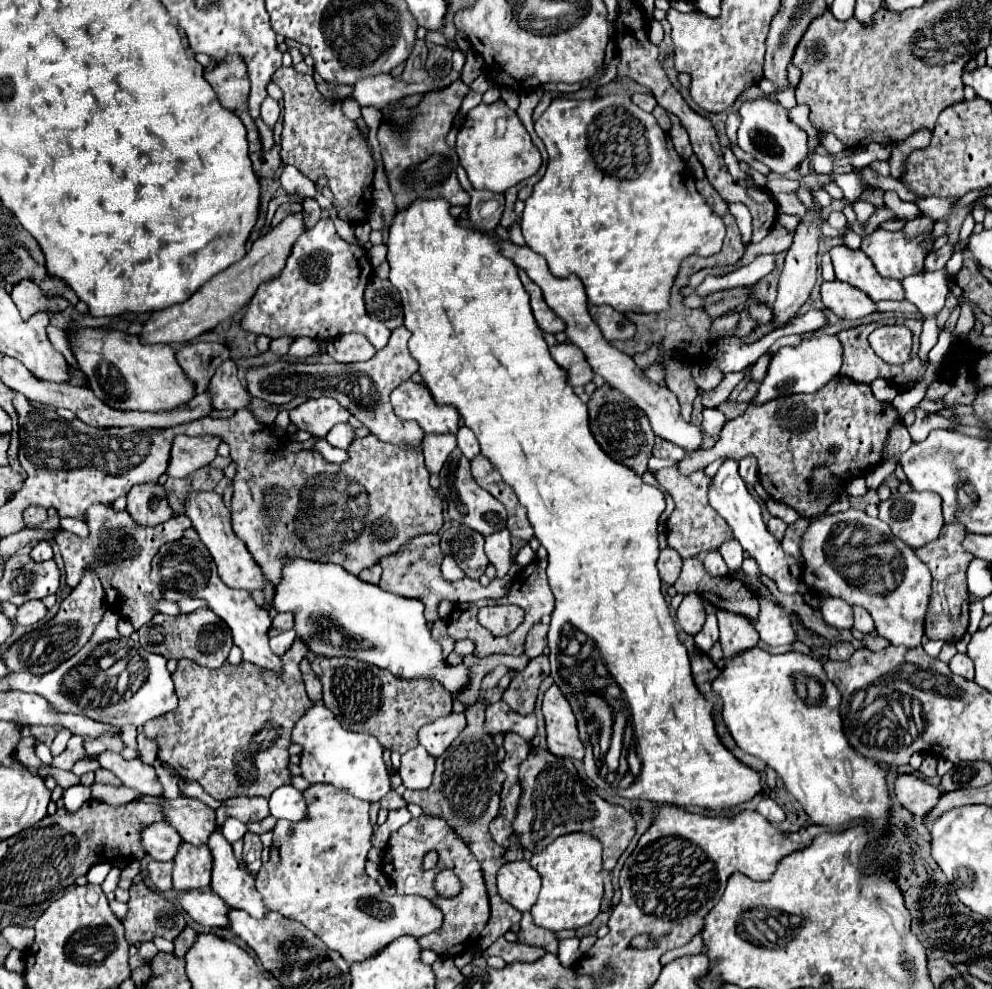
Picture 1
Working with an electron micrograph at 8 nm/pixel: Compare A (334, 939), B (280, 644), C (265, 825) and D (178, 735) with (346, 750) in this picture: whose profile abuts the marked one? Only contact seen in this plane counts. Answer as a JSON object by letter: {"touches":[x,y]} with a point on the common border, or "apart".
{"A":{"touches":[343,790]},"B":"apart","C":"apart","D":{"touches":[297,721]}}

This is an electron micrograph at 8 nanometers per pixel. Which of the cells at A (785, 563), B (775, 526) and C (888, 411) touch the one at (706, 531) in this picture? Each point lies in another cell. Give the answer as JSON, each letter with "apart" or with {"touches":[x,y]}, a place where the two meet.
{"A":{"touches":[716,511]},"B":"apart","C":{"touches":[689,473]}}

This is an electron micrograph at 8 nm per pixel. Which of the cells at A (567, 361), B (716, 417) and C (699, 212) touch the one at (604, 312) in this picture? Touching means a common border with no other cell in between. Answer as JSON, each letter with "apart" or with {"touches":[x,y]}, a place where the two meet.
{"A":"apart","B":"apart","C":{"touches":[609,306]}}

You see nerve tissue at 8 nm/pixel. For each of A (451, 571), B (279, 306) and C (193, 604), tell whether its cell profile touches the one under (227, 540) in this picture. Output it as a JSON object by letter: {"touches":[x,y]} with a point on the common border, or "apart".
{"A":"apart","B":"apart","C":"apart"}

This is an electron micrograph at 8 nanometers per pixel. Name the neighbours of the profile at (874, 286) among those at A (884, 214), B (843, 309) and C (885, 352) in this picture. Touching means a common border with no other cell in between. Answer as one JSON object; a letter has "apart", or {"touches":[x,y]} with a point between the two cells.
{"A":"apart","B":{"touches":[857,288]},"C":"apart"}

